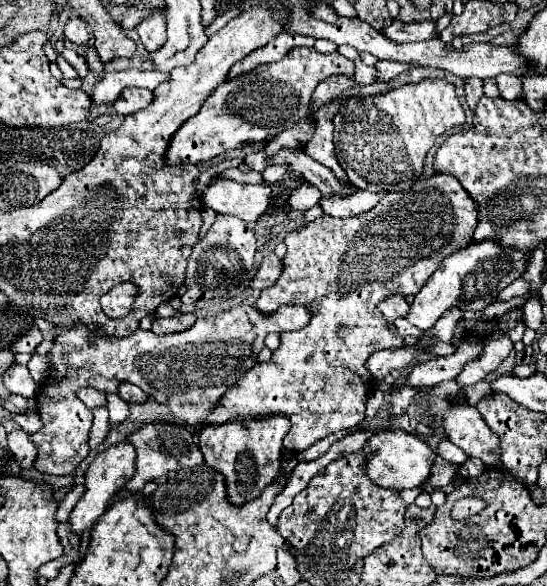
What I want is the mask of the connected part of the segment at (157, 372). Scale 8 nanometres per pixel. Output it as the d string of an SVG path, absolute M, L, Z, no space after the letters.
M239 305L215 317L197 319L191 329L177 335L155 335L153 331L137 329L119 339L99 335L99 327L95 325L77 325L59 333L53 339L53 349L47 353L53 377L49 375L37 391L37 413L43 427L31 435L37 447L33 467L47 475L69 475L89 455L87 441L93 413L77 397L81 387L93 387L107 395L119 393L121 383L133 383L157 403L167 405L175 417L185 419L195 431L201 431L199 421L257 363L257 353L265 347L265 335L271 331L301 329L309 319L311 313L299 305L283 305L273 315L261 315L251 305Z

